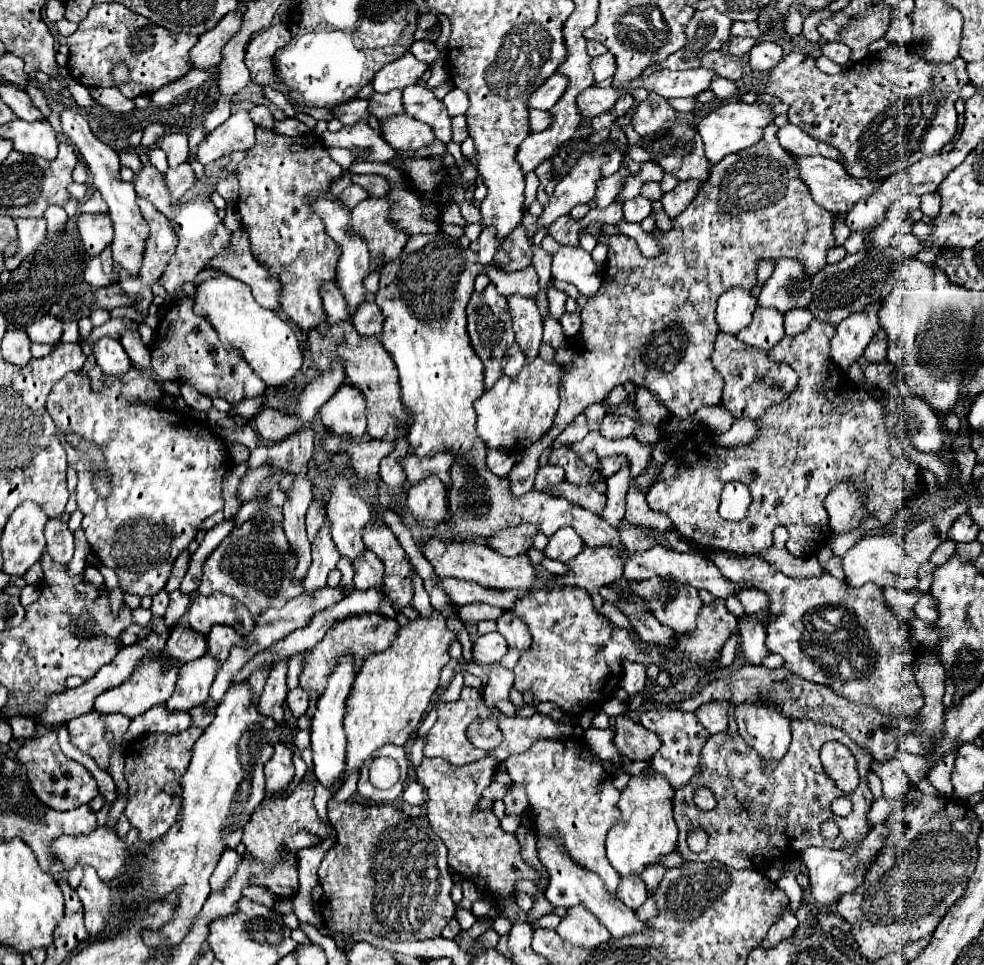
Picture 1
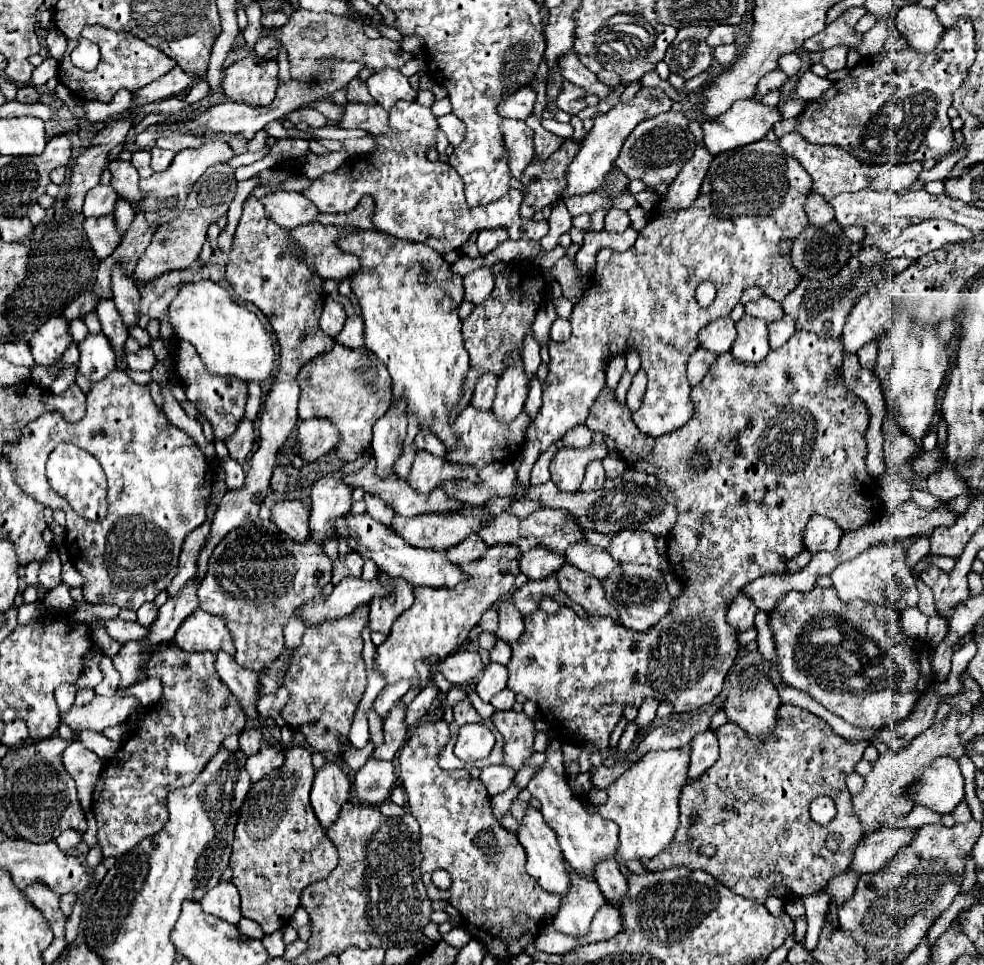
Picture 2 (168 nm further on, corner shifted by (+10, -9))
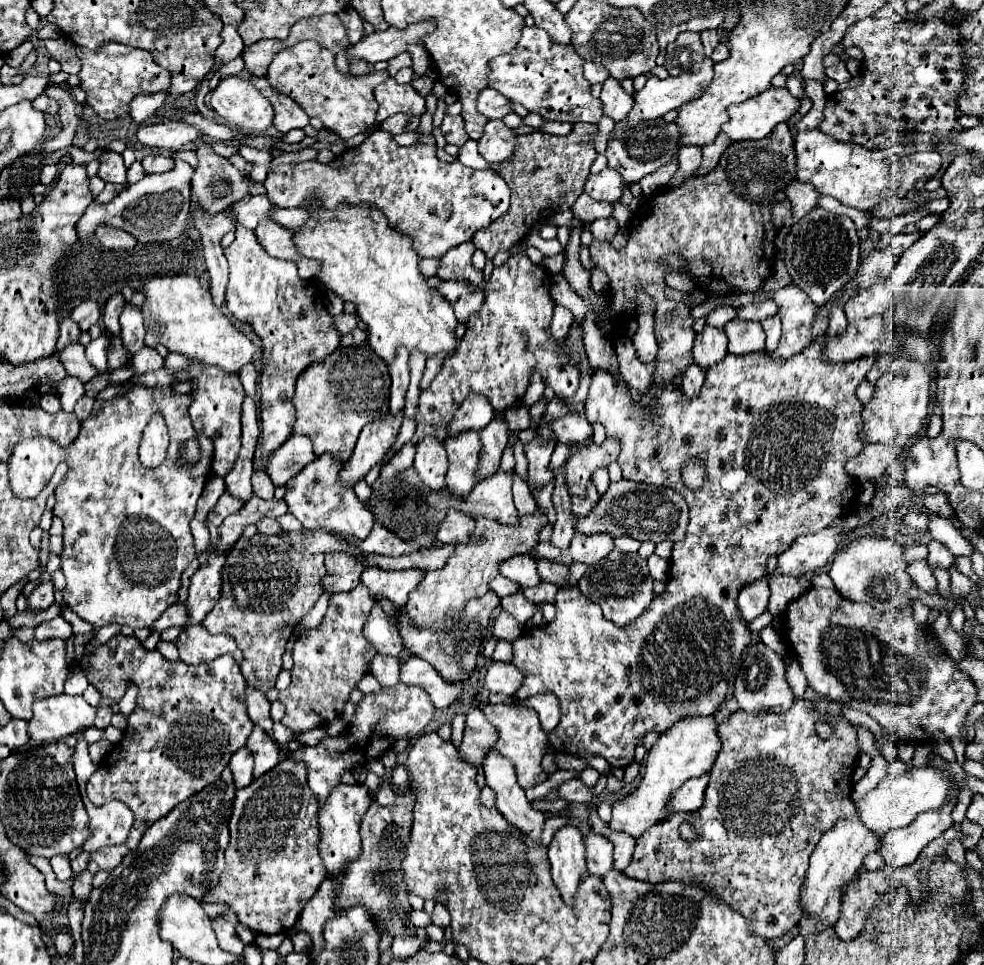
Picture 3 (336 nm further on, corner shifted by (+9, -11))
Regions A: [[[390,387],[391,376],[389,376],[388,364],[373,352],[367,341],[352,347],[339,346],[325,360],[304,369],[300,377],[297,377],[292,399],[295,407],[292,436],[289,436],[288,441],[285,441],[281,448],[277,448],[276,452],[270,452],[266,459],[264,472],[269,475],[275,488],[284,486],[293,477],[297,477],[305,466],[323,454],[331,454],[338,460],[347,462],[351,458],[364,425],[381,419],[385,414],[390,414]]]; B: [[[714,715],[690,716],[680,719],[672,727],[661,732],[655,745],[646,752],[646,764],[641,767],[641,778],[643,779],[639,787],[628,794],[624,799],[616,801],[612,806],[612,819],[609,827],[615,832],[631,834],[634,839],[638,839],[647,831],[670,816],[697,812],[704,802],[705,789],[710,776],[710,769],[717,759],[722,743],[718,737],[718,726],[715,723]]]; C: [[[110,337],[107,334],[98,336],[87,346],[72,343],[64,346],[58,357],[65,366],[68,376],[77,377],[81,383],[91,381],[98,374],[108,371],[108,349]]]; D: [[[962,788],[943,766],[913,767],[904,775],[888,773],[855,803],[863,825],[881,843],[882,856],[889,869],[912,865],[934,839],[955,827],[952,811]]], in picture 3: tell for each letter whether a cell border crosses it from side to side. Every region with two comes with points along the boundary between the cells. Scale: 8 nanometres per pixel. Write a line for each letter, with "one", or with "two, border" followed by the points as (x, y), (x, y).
A: two, border (292, 435), (304, 434), (311, 442), (311, 450), (316, 456)
B: two, border (709, 774), (705, 773), (689, 778), (671, 795), (666, 806), (669, 816)
C: two, border (84, 346), (87, 360), (98, 373)
D: two, border (935, 768), (948, 783), (947, 798), (943, 804), (896, 828), (881, 843)

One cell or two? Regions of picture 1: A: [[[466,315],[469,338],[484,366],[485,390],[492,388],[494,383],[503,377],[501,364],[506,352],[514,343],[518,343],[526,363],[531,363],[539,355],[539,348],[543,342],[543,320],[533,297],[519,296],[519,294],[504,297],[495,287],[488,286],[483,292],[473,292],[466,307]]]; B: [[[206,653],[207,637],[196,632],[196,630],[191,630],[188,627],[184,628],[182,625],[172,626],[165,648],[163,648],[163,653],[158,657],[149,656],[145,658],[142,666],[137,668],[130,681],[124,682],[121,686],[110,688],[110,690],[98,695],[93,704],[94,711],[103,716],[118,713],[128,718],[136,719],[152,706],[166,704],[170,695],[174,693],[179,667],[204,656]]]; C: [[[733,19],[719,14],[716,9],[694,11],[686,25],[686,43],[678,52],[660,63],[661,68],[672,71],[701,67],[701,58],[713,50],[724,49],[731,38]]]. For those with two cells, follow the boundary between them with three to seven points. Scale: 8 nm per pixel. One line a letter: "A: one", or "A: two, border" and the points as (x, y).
A: two, border (507, 297), (507, 306), (509, 308), (515, 342)
B: two, border (163, 653), (164, 661), (161, 668), (164, 671), (175, 666), (178, 667)
C: one

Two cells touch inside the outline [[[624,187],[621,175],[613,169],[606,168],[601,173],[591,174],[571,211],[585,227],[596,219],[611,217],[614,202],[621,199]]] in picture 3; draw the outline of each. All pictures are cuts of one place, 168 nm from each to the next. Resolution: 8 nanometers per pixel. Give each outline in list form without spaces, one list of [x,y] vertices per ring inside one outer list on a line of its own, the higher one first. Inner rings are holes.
[[[606,168],[597,173],[591,174],[584,187],[584,192],[595,200],[607,201],[614,204],[619,201],[624,193],[624,181],[618,172]]]
[[[583,192],[571,207],[571,211],[587,227],[589,223],[593,223],[596,219],[611,217],[613,208],[614,204],[595,200],[588,193]]]

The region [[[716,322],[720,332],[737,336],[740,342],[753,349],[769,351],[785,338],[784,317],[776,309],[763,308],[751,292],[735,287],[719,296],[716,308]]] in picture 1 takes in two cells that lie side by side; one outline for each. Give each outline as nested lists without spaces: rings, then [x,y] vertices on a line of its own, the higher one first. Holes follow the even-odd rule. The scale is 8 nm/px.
[[[738,287],[723,292],[716,308],[716,322],[720,332],[737,336],[738,332],[752,323],[756,307],[758,300],[751,292]]]
[[[758,305],[753,312],[752,323],[738,332],[737,337],[753,349],[769,351],[785,338],[783,314]]]

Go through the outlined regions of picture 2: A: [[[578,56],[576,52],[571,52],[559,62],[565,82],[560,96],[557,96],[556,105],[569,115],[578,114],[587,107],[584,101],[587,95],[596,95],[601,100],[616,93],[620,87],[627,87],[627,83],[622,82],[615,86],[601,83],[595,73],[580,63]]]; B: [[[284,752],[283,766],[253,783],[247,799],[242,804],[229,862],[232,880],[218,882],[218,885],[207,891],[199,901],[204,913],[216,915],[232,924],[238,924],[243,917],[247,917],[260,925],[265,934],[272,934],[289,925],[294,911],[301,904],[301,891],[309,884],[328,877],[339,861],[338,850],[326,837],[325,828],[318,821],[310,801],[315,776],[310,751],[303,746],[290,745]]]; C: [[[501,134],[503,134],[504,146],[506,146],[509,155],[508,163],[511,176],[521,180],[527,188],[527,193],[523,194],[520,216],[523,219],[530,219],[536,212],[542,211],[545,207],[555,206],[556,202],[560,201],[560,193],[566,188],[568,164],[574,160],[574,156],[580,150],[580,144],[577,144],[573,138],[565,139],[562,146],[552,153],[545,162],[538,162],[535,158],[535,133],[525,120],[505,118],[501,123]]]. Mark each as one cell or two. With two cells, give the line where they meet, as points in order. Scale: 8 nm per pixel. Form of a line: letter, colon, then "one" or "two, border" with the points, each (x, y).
A: two, border (565, 80), (567, 79), (580, 86), (587, 94)
B: two, border (231, 880), (237, 888), (240, 898), (240, 912), (243, 916)
C: two, border (534, 158), (523, 170), (521, 180)

